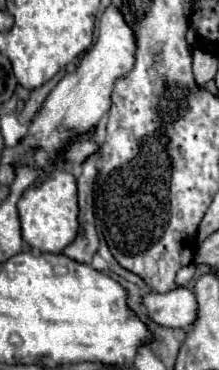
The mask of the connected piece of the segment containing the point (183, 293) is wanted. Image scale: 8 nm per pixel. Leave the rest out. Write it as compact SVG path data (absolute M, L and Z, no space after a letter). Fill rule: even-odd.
M175 288L159 294L149 292L141 296L147 316L165 328L189 328L197 318L197 300L189 288Z

